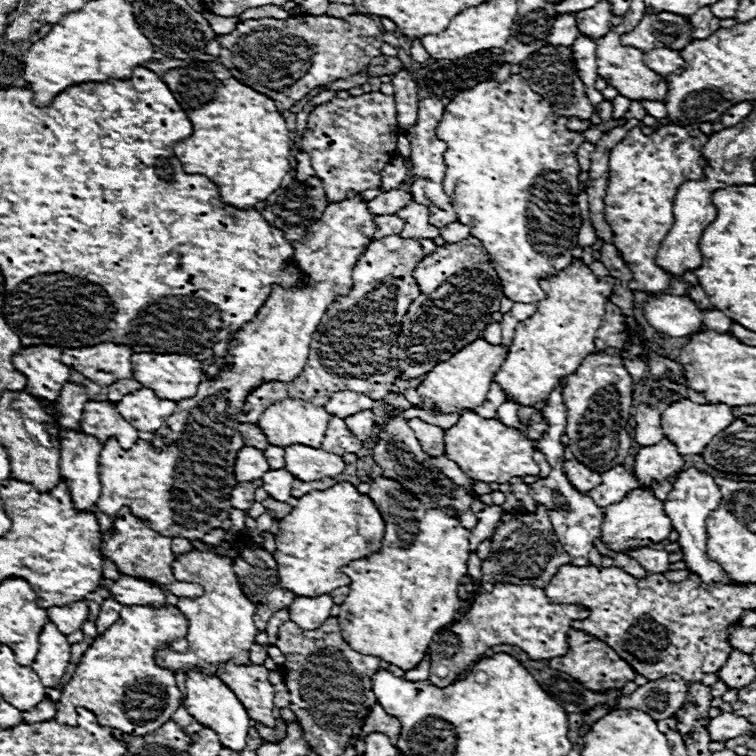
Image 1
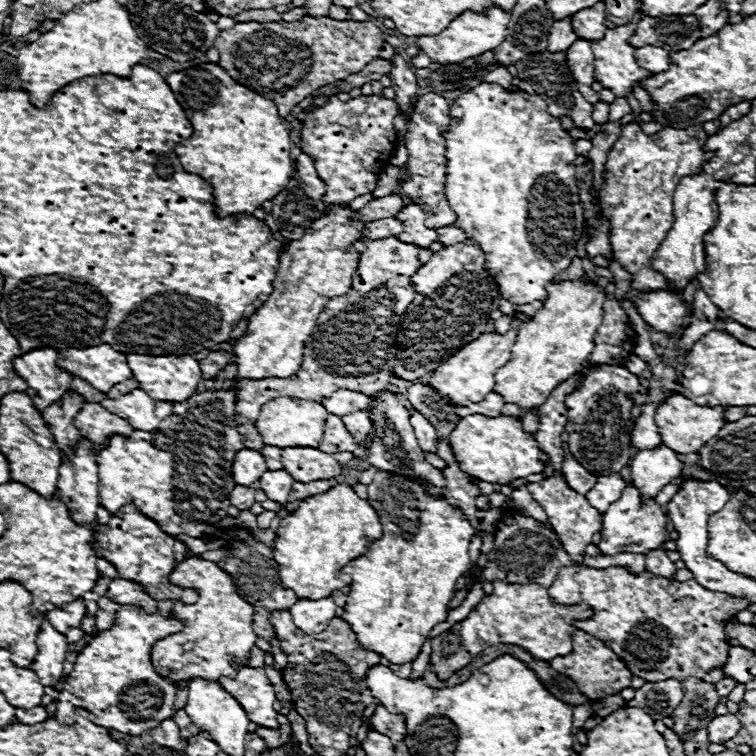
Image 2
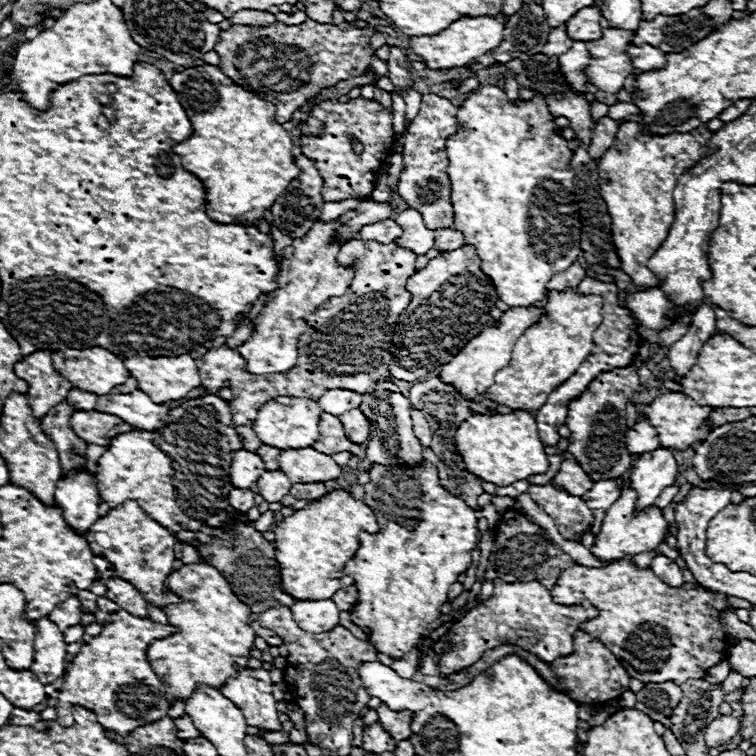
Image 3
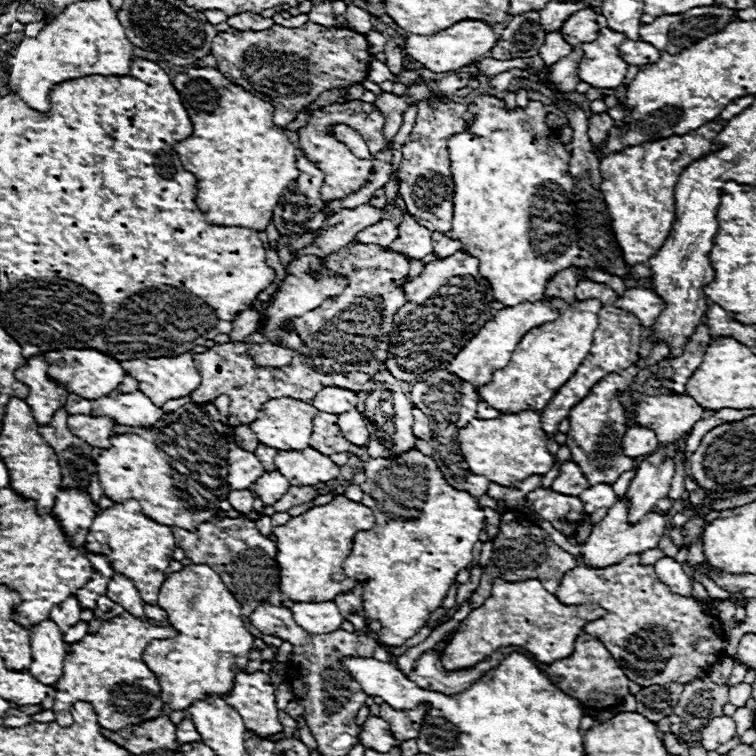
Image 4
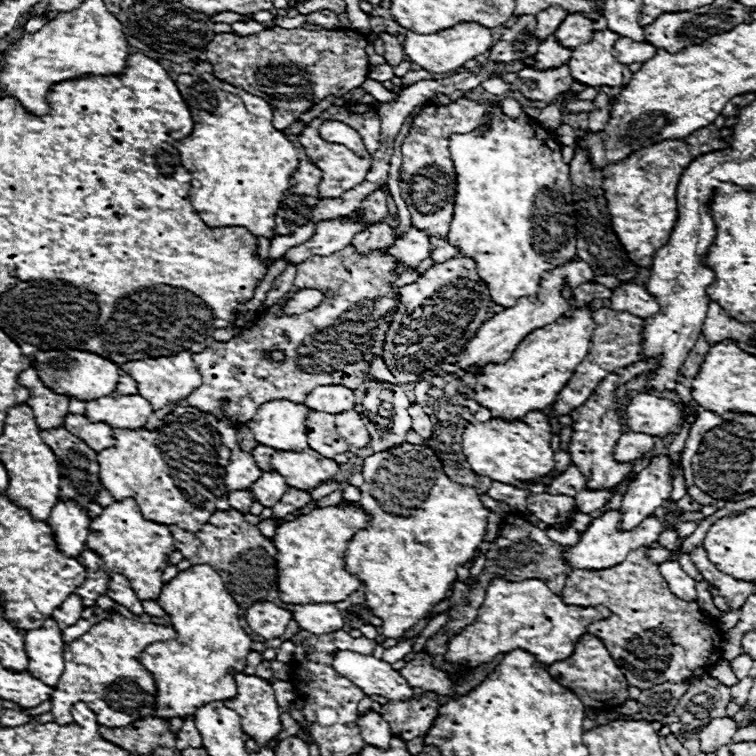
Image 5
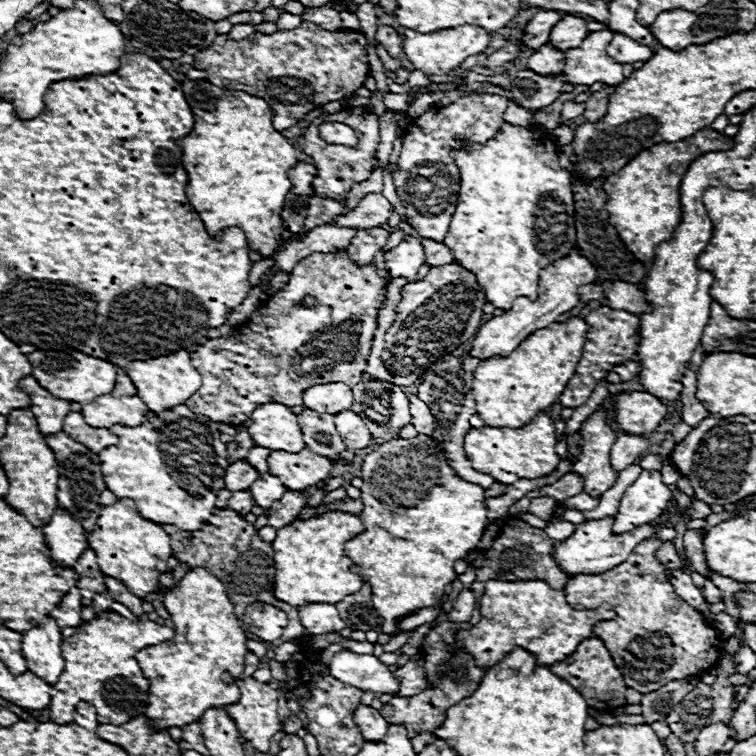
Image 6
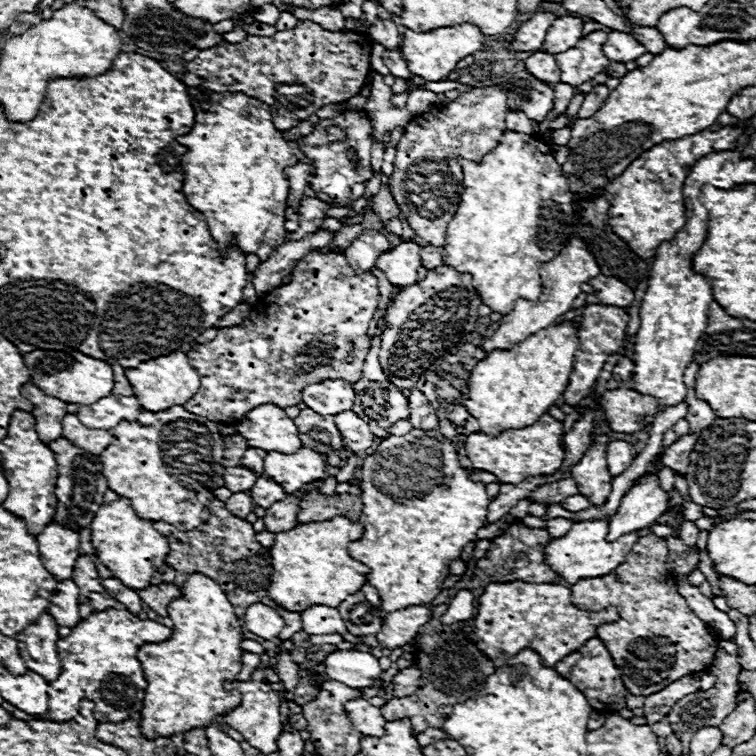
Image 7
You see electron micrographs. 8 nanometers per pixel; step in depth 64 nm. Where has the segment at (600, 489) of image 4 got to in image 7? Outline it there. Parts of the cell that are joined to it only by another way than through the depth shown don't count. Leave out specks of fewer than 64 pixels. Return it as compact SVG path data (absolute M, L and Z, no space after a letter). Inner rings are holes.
M576 494L576 496L566 498L560 506L562 506L564 510L570 510L570 512L580 512L580 510L586 510L586 508L588 508L588 500L586 500L584 496Z

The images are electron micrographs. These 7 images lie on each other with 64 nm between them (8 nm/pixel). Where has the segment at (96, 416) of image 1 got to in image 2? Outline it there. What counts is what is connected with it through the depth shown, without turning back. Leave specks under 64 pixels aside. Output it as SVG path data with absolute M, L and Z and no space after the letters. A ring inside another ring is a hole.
M84 404L84 408L74 416L72 424L80 430L82 438L94 444L106 444L114 434L128 438L134 432L124 418L108 412L100 404Z

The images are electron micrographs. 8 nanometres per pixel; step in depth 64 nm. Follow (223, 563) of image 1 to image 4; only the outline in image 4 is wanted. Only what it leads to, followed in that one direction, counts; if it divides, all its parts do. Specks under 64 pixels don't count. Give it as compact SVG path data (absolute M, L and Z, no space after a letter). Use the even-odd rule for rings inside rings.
M190 564L184 566L180 572L174 572L160 588L158 606L166 610L170 624L176 628L178 636L164 640L153 640L143 652L142 660L152 672L156 672L158 684L160 684L160 700L164 702L164 714L176 712L176 710L188 710L196 700L204 700L210 694L226 696L232 692L232 680L236 676L234 668L244 668L248 662L246 656L252 650L254 636L244 628L242 624L242 606L236 602L236 598L228 592L222 578L208 566L208 564Z

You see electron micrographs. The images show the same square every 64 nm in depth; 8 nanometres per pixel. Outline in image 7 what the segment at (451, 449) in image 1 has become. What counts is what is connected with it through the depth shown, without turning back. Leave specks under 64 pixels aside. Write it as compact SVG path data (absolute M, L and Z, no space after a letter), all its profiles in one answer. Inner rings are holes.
M544 414L536 424L524 430L508 430L494 438L484 436L482 432L474 432L466 440L466 452L474 468L496 474L502 484L518 484L528 476L554 474L562 466L566 454L562 436L564 436L564 424L552 418L550 414Z

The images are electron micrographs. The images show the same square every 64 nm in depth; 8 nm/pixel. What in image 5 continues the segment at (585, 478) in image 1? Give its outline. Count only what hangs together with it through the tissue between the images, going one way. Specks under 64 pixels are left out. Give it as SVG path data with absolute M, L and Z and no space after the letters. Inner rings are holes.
M570 466L546 488L546 492L548 494L562 494L562 496L576 496L584 488L586 488L584 476L578 472L576 466Z

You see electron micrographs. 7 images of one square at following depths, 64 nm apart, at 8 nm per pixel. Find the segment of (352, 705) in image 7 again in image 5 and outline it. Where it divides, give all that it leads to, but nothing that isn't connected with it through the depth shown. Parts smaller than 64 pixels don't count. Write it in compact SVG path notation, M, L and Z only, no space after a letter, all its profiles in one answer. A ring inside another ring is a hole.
M368 710L366 714L358 716L356 724L366 744L380 744L380 748L388 748L388 736L392 736L392 730L390 724L386 724L386 720L378 712Z

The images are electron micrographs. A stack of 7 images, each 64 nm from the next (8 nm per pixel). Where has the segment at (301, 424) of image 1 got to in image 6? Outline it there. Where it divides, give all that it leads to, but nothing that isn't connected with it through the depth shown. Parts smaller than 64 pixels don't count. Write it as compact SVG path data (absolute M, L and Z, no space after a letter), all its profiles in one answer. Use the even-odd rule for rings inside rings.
M268 402L258 406L242 428L252 436L254 446L282 452L300 452L306 446L296 414L284 404Z

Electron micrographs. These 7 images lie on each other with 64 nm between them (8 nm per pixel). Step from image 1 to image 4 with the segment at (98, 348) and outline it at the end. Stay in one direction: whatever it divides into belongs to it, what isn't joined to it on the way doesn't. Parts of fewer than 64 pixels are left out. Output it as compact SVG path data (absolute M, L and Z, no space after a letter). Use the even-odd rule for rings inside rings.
M76 348L52 350L52 352L44 354L44 360L48 362L48 378L66 386L68 392L72 392L80 398L88 398L88 400L108 396L112 390L118 388L118 384L122 382L124 374L126 374L122 370L120 362L116 362L114 358L110 358L102 352L96 352L96 350L76 350Z

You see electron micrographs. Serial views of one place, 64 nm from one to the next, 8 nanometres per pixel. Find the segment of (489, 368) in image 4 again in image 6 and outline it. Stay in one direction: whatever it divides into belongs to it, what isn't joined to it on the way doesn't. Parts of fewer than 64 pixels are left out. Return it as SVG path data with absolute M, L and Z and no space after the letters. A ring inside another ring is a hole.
M574 248L566 258L560 258L556 262L548 264L544 270L540 270L540 296L538 296L538 300L536 302L516 300L512 310L486 322L478 330L478 334L472 342L472 350L470 350L472 356L476 356L480 360L486 360L490 356L508 356L512 350L516 350L516 346L526 336L530 336L532 332L536 332L540 328L550 326L552 322L558 320L560 314L570 312L578 304L578 288L582 284L594 282L596 278L598 278L598 272L596 272L594 264L588 258L584 258L578 248Z

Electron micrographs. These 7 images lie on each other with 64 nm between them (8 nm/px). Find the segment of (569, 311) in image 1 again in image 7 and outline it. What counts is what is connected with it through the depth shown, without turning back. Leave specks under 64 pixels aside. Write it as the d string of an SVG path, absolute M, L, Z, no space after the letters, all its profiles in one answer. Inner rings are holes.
M564 322L528 336L510 350L494 350L480 360L468 378L470 398L464 400L464 406L478 422L480 432L500 434L504 430L526 428L546 414L568 386L576 348L576 328L572 322Z

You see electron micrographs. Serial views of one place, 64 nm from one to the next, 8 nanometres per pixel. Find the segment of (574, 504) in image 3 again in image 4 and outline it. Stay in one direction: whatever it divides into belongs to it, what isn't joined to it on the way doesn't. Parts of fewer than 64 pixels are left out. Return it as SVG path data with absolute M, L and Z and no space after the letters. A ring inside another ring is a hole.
M536 488L526 498L528 498L528 506L538 516L552 522L552 526L556 530L560 530L564 536L574 534L576 522L580 522L586 516L584 506L576 496L558 494L558 492L552 492L550 488L546 488L546 490Z

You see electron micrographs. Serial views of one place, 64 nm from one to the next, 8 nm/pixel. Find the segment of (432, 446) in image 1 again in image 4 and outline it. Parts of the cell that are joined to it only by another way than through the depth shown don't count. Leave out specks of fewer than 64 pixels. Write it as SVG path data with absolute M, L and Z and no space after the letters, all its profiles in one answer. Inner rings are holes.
M412 408L412 416L414 416L414 436L418 436L422 440L430 440L432 432L430 432L428 416L424 412L420 412L418 408Z

